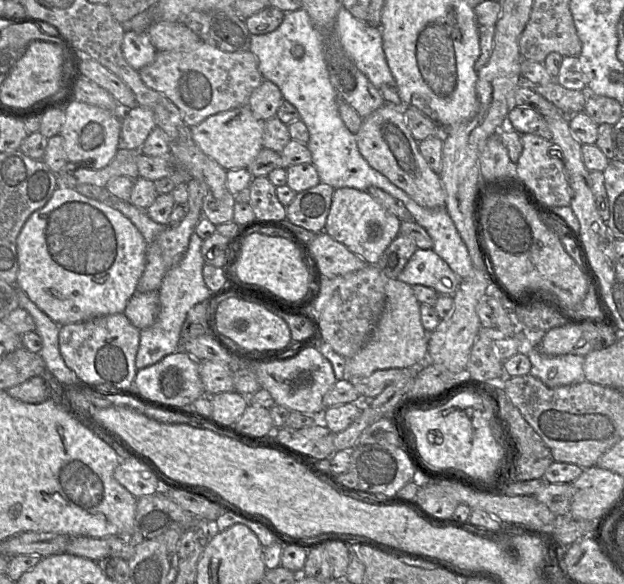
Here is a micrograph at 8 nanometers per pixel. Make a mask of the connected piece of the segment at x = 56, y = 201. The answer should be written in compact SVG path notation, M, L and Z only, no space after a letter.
M56 188L49 201L29 216L16 239L18 255L16 287L22 290L41 311L59 326L105 315L123 313L128 301L137 291L138 282L144 272L147 246L148 243L145 241L141 232L120 211L104 202L87 198L74 189Z

